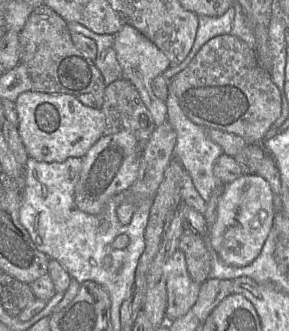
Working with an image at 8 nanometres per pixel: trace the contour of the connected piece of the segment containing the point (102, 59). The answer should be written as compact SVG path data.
M67 22L67 28L69 32L79 33L94 41L97 51L93 63L103 75L106 85L123 78L123 70L114 49L114 35L97 34L77 22Z

